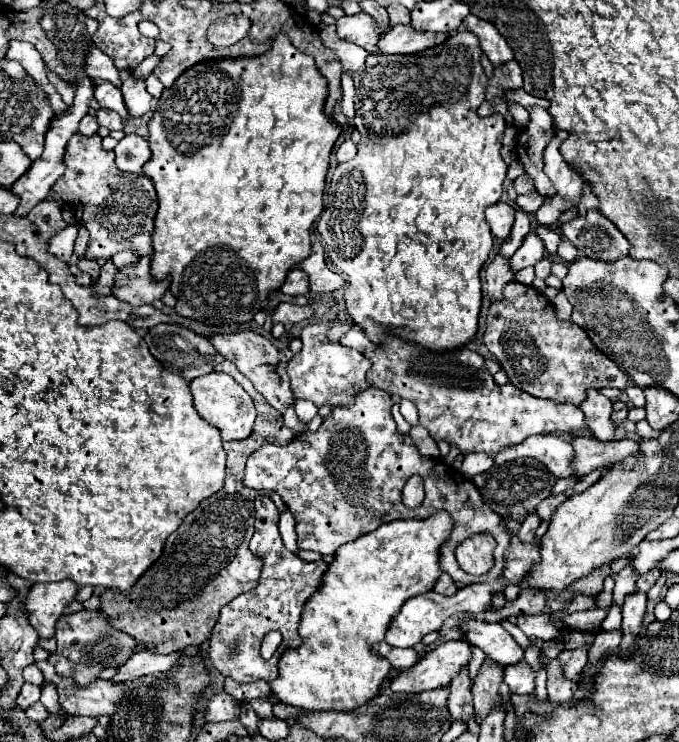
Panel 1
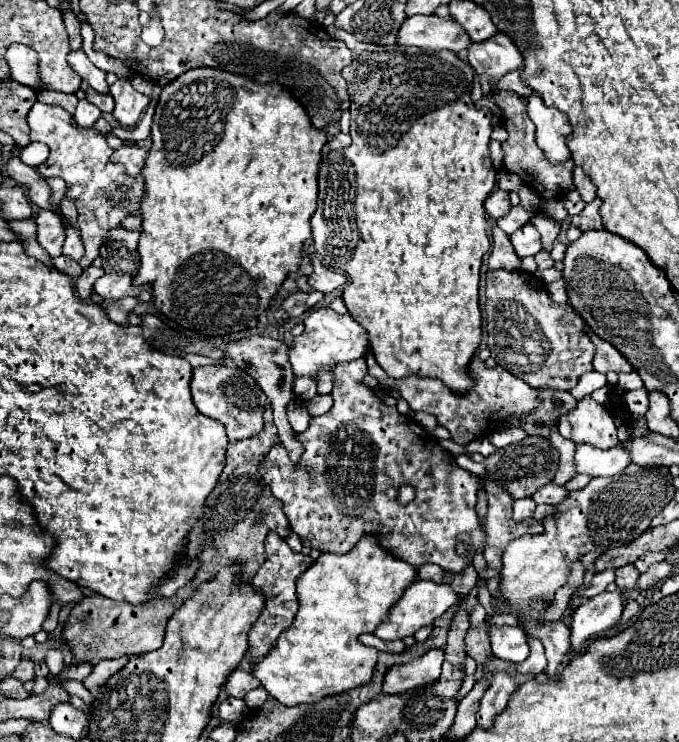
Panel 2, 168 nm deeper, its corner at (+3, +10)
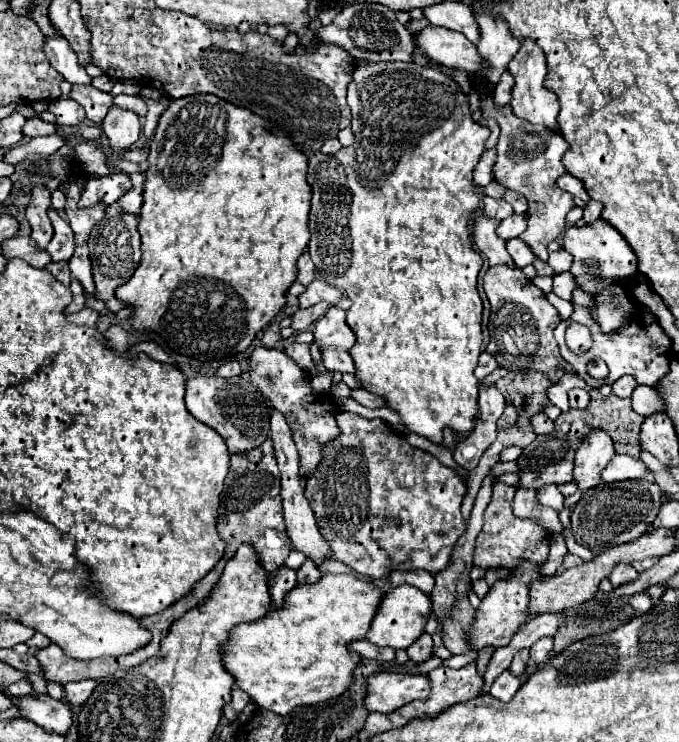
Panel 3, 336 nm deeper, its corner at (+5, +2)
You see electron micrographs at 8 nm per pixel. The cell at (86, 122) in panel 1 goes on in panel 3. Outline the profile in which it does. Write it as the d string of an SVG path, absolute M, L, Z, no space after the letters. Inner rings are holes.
M72 99L50 101L48 111L56 115L56 125L58 127L74 127L74 125L80 125L86 119L84 109Z

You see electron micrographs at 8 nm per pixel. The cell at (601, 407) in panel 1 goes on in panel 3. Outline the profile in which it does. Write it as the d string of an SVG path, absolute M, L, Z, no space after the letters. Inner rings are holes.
M596 429L592 431L582 445L576 451L574 461L574 481L580 491L588 491L596 487L602 479L600 473L608 465L608 461L614 457L614 445L608 433Z

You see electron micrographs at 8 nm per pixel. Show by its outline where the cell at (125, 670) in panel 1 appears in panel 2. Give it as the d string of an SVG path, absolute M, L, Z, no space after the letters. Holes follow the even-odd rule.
M122 657L122 659L106 659L106 661L100 661L96 663L94 671L82 681L86 689L92 689L92 687L102 687L114 673L118 673L118 669L122 669L126 663L128 663L130 657Z

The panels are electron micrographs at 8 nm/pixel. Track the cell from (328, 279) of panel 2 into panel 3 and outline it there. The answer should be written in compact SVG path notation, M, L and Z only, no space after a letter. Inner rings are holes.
M316 279L316 281L312 281L312 283L308 285L308 289L300 295L300 309L312 307L312 305L316 305L316 303L320 303L320 301L326 301L328 305L336 305L336 303L340 301L340 297L342 297L342 293L340 293L336 287L332 287L332 285L328 285L328 283Z

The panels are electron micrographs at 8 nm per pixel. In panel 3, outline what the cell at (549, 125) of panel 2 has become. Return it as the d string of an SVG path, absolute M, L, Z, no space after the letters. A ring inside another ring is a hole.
M524 39L522 45L520 45L520 51L508 63L508 71L516 79L516 85L512 89L512 101L510 101L514 113L518 117L524 117L530 123L542 123L546 127L558 129L558 121L556 121L558 107L560 107L558 105L558 97L552 91L544 89L544 85L542 85L544 79L546 79L546 73L548 73L548 69L546 69L546 57L544 57L542 49L534 41Z

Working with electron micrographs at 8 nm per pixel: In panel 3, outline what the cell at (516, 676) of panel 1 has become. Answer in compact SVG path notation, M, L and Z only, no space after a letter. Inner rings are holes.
M542 637L530 647L530 661L528 661L530 671L538 669L540 663L546 663L550 655L552 655L552 637Z

